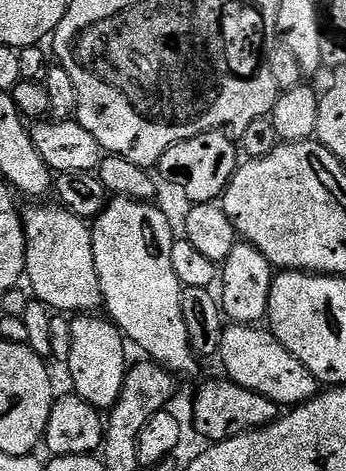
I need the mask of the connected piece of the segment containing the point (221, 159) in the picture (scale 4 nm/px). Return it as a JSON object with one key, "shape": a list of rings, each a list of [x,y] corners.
{"shape":[[[208,130],[206,134],[191,136],[163,152],[159,171],[177,190],[185,193],[186,203],[217,202],[224,194],[231,176],[239,165],[239,146],[221,130]]]}

